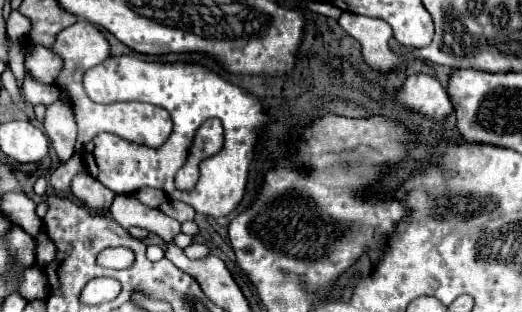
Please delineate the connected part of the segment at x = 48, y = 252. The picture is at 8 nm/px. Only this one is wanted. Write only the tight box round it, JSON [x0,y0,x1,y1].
[36,231,56,267]

